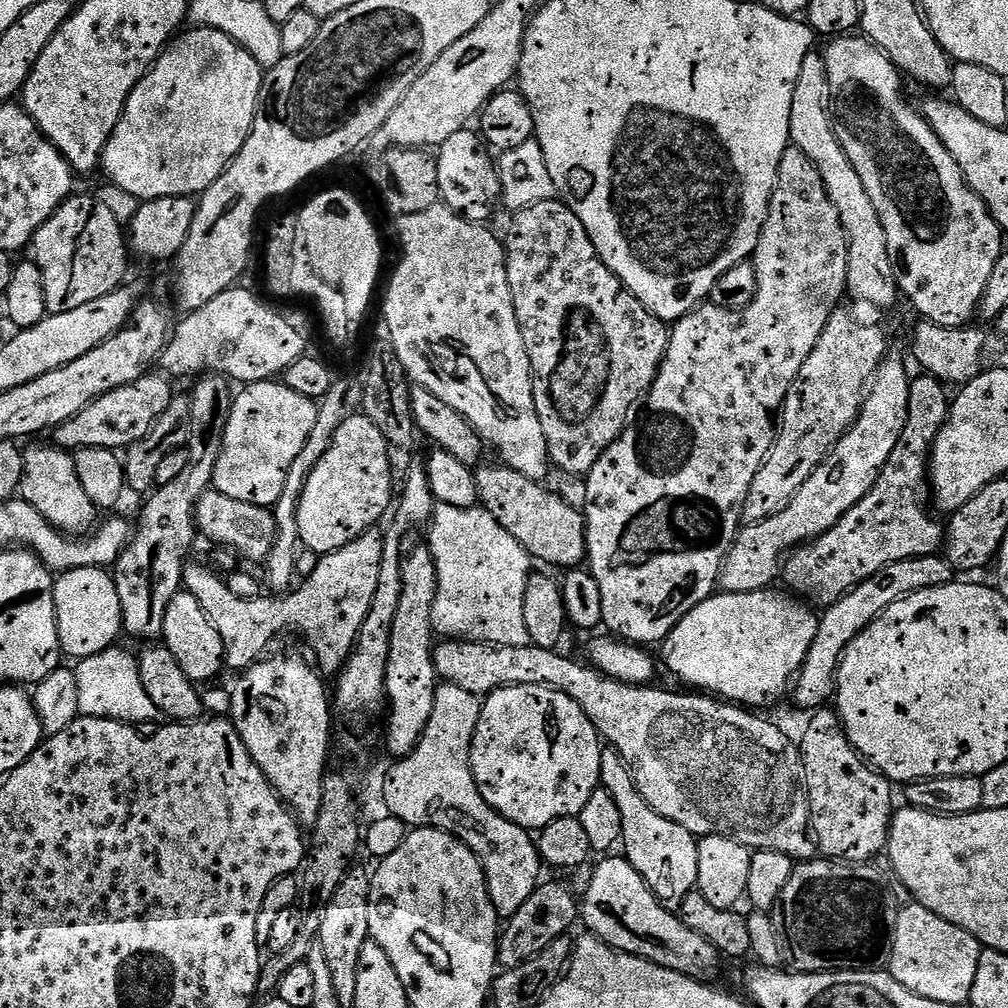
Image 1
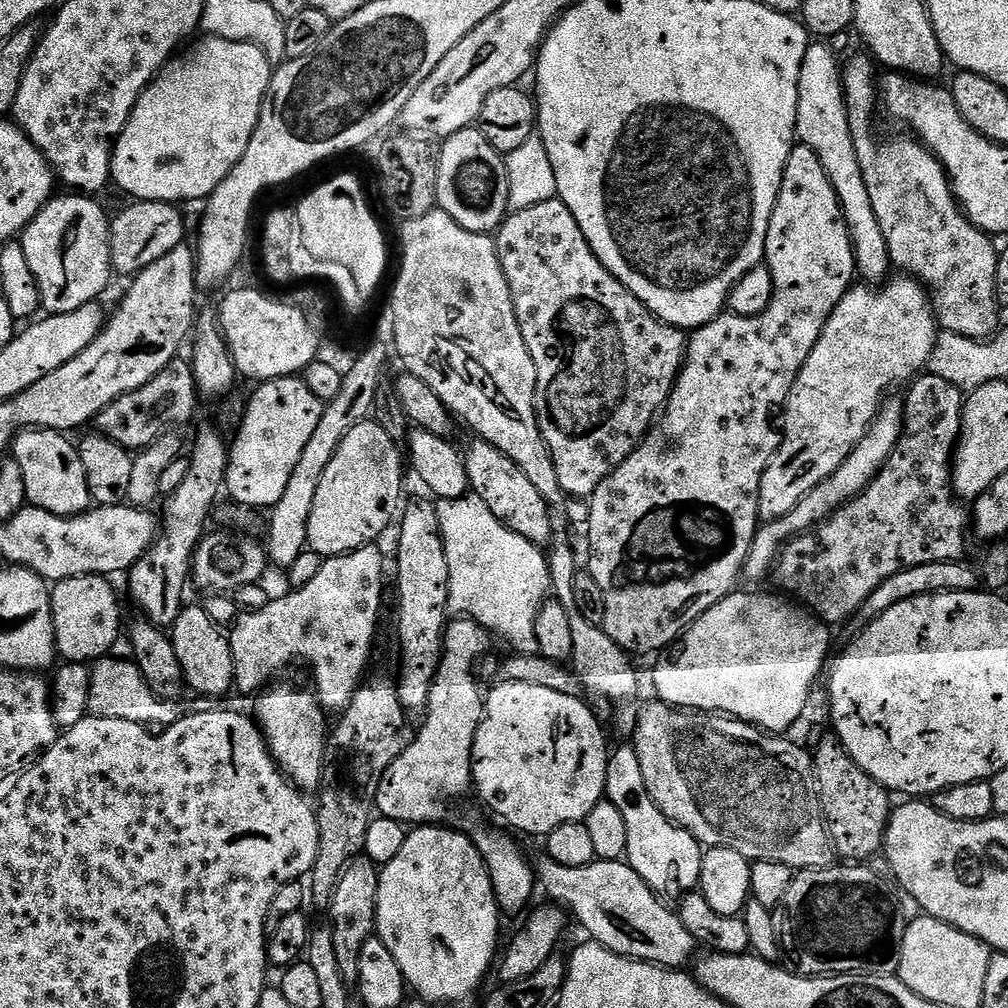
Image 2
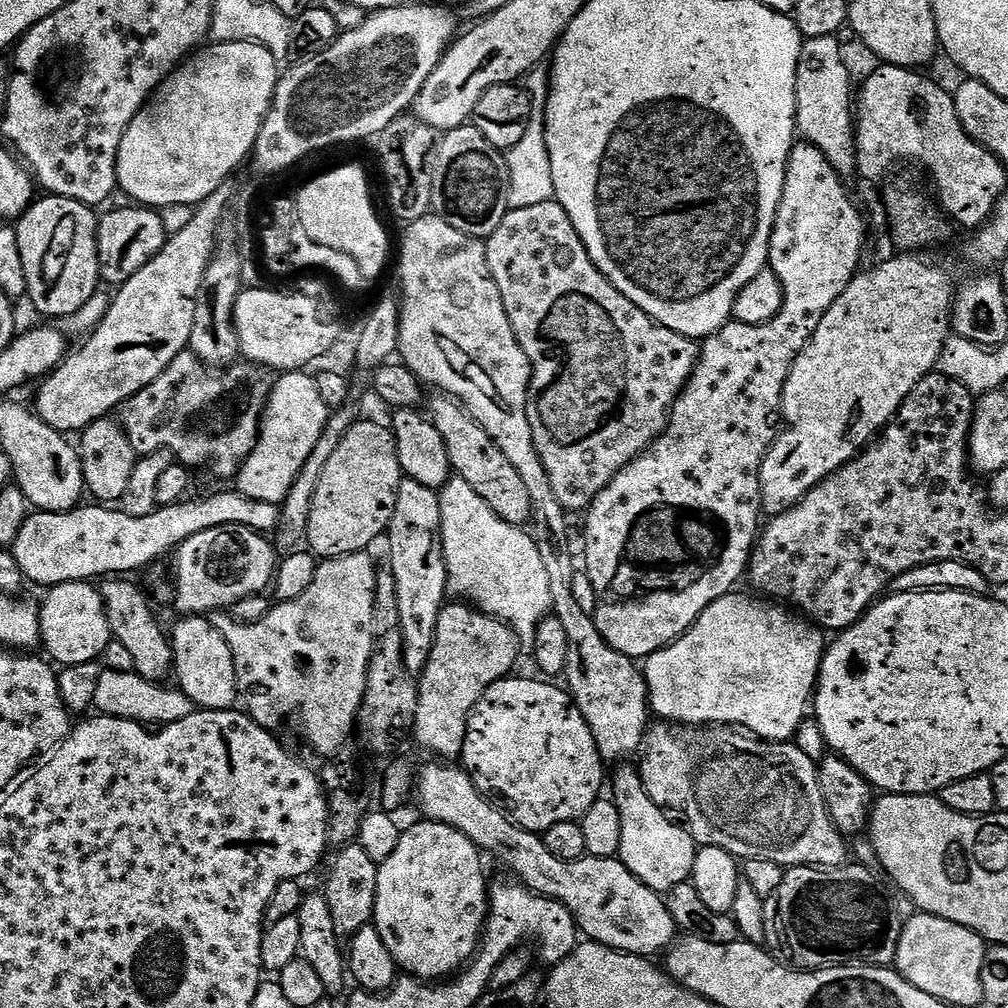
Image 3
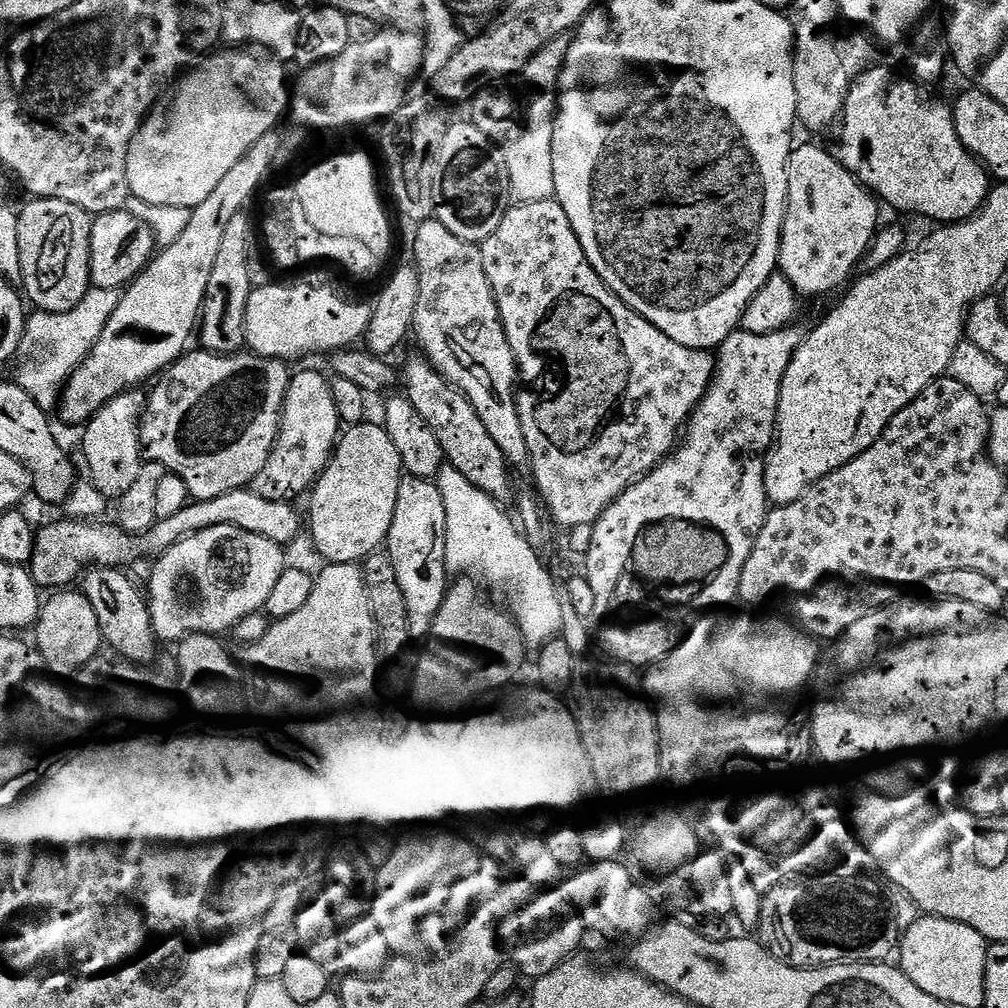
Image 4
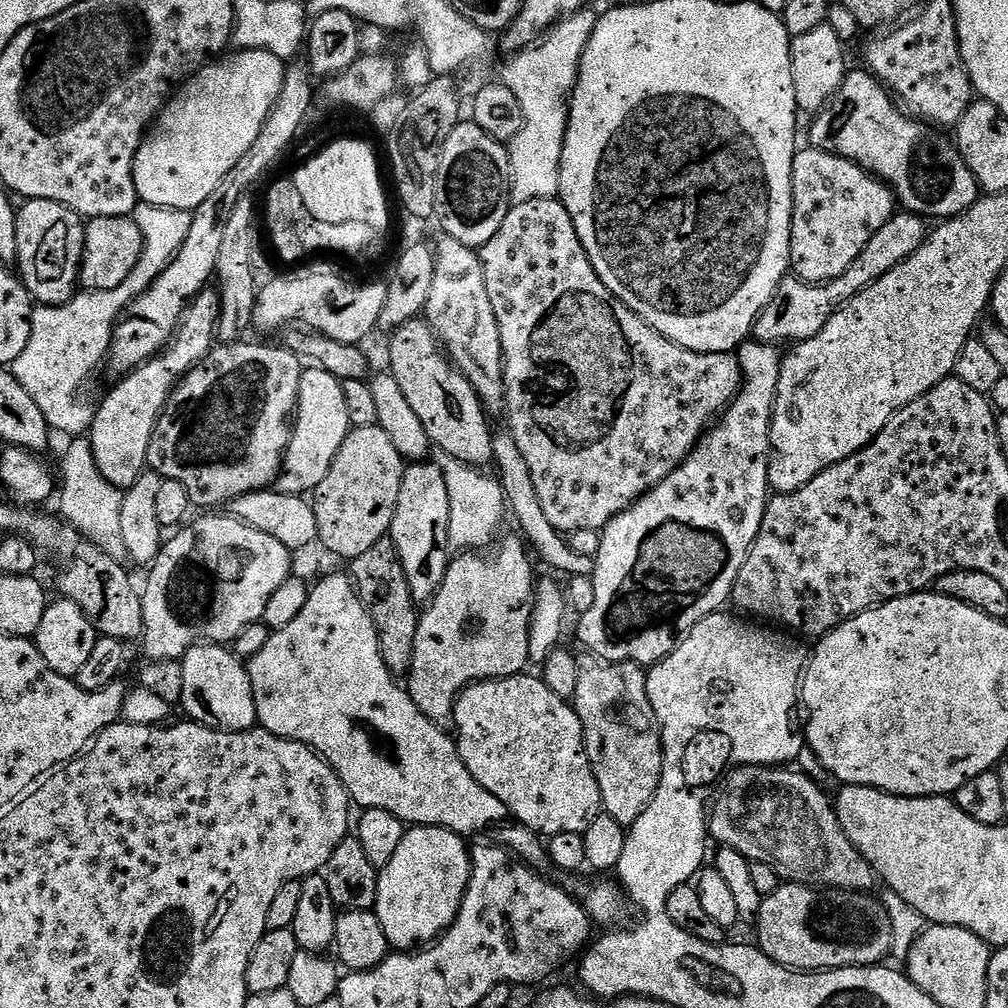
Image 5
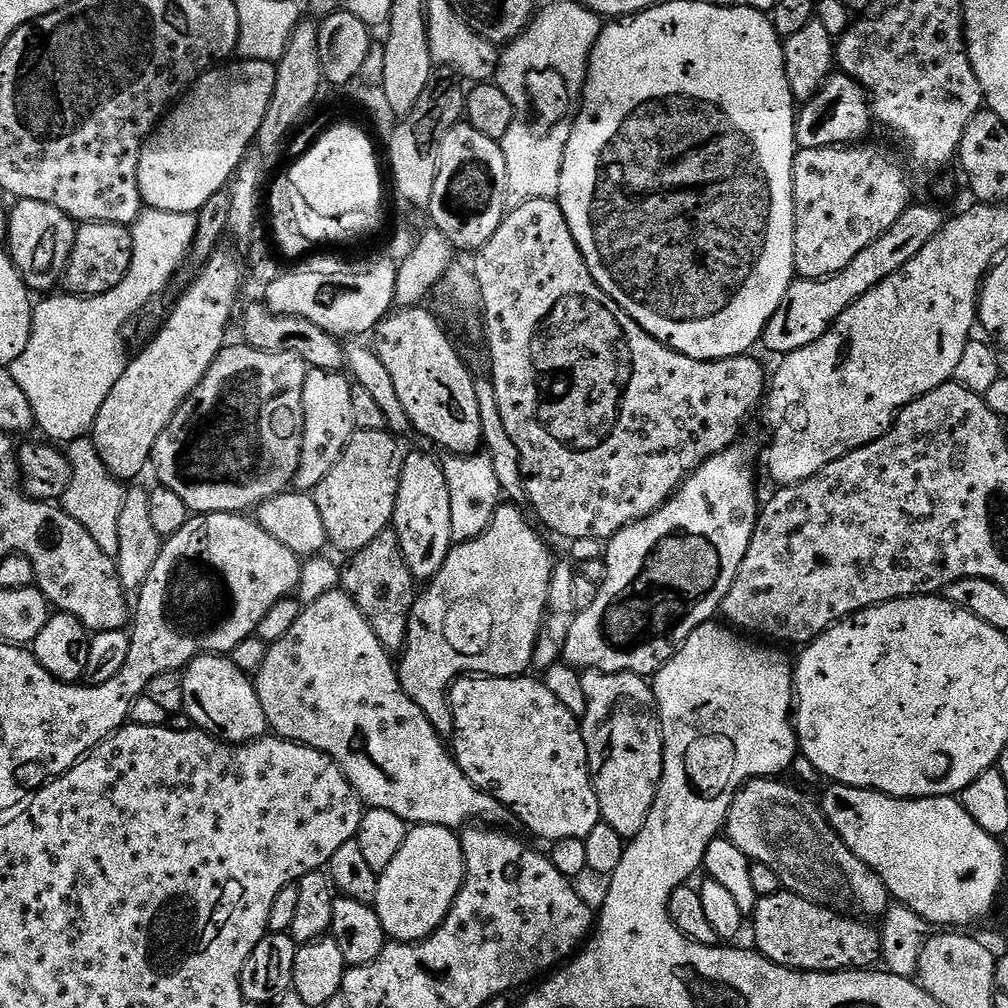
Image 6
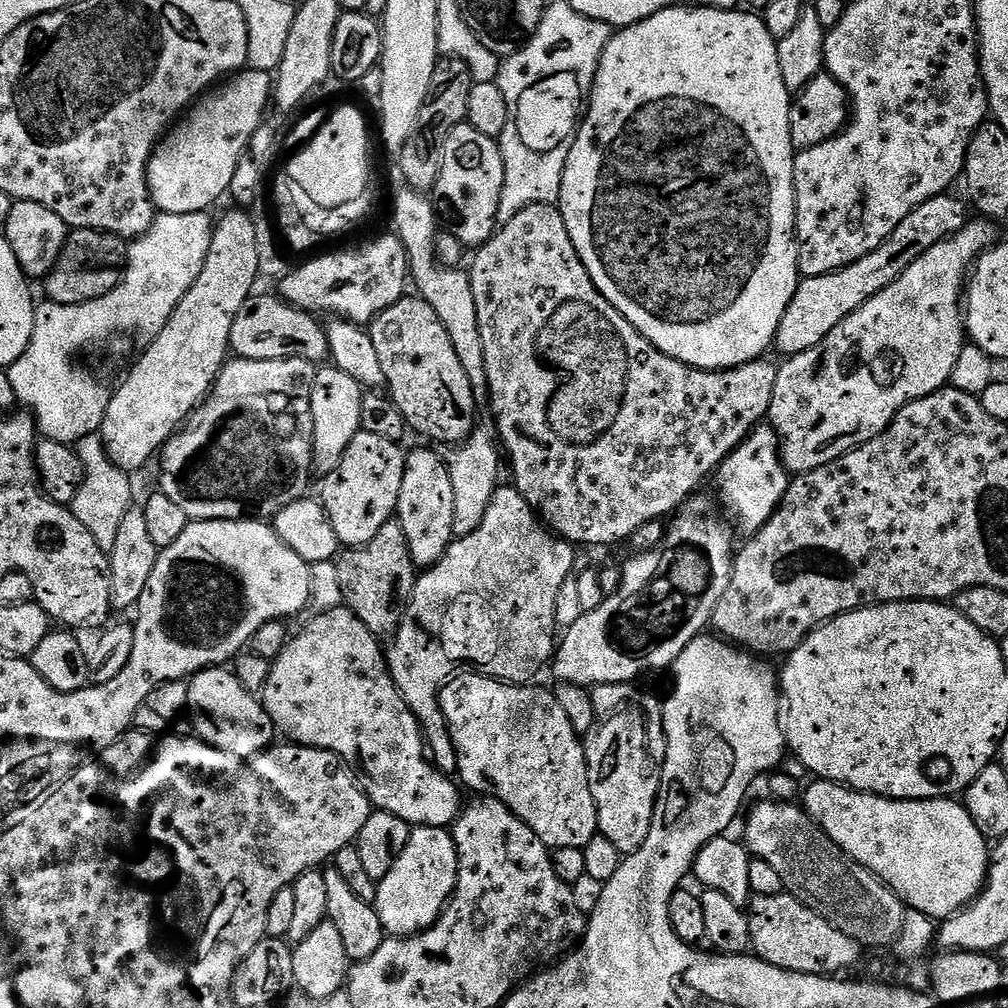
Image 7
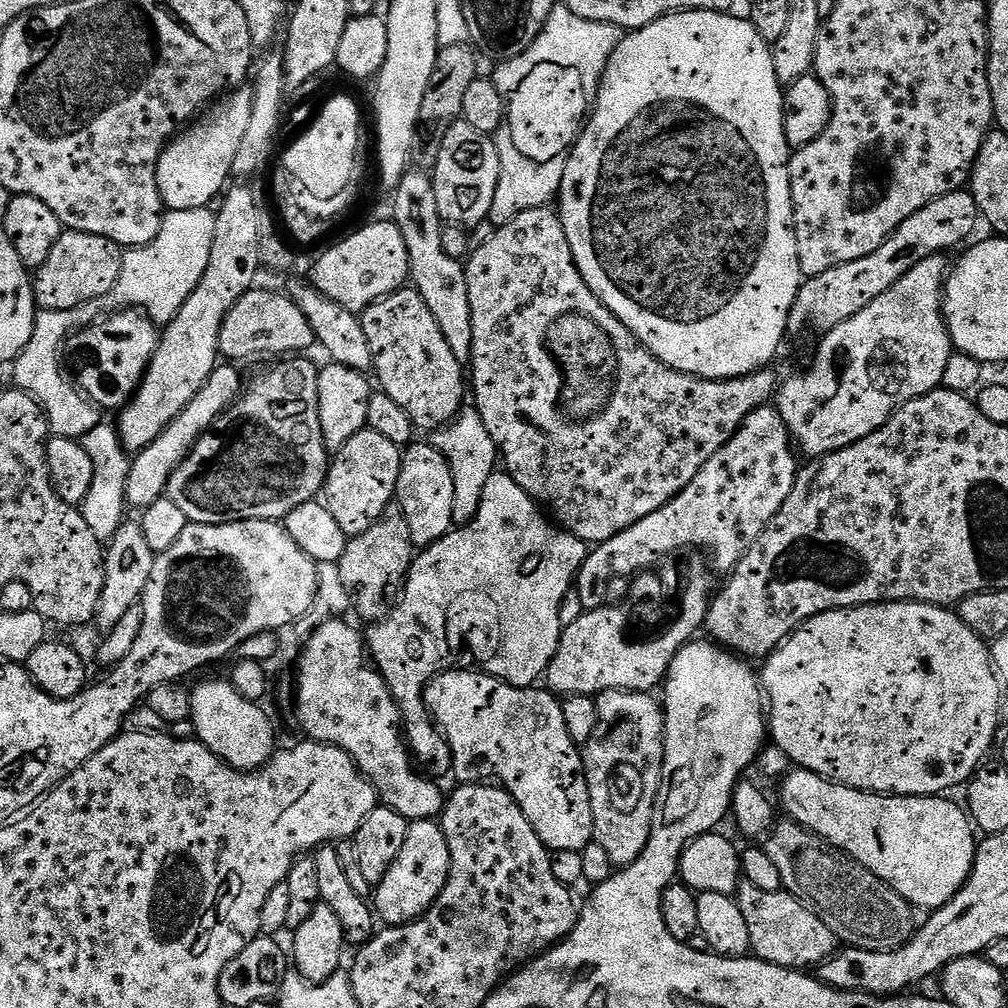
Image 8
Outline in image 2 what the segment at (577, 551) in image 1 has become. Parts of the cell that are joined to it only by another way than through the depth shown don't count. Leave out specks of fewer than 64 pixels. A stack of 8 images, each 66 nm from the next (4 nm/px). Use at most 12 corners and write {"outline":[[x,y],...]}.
{"outline":[[476,438],[462,452],[471,495],[537,546],[549,506],[506,454]]}

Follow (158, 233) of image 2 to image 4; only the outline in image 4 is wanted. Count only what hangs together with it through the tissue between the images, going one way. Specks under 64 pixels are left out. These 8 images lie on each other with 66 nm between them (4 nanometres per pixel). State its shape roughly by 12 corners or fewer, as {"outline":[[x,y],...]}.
{"outline":[[134,213],[95,217],[93,288],[123,289],[157,251]]}

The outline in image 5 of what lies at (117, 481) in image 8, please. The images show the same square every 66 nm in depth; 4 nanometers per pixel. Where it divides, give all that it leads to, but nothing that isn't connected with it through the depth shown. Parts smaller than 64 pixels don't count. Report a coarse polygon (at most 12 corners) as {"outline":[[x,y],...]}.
{"outline":[[92,443],[62,456],[57,513],[87,542],[127,563],[123,493],[106,482]]}

